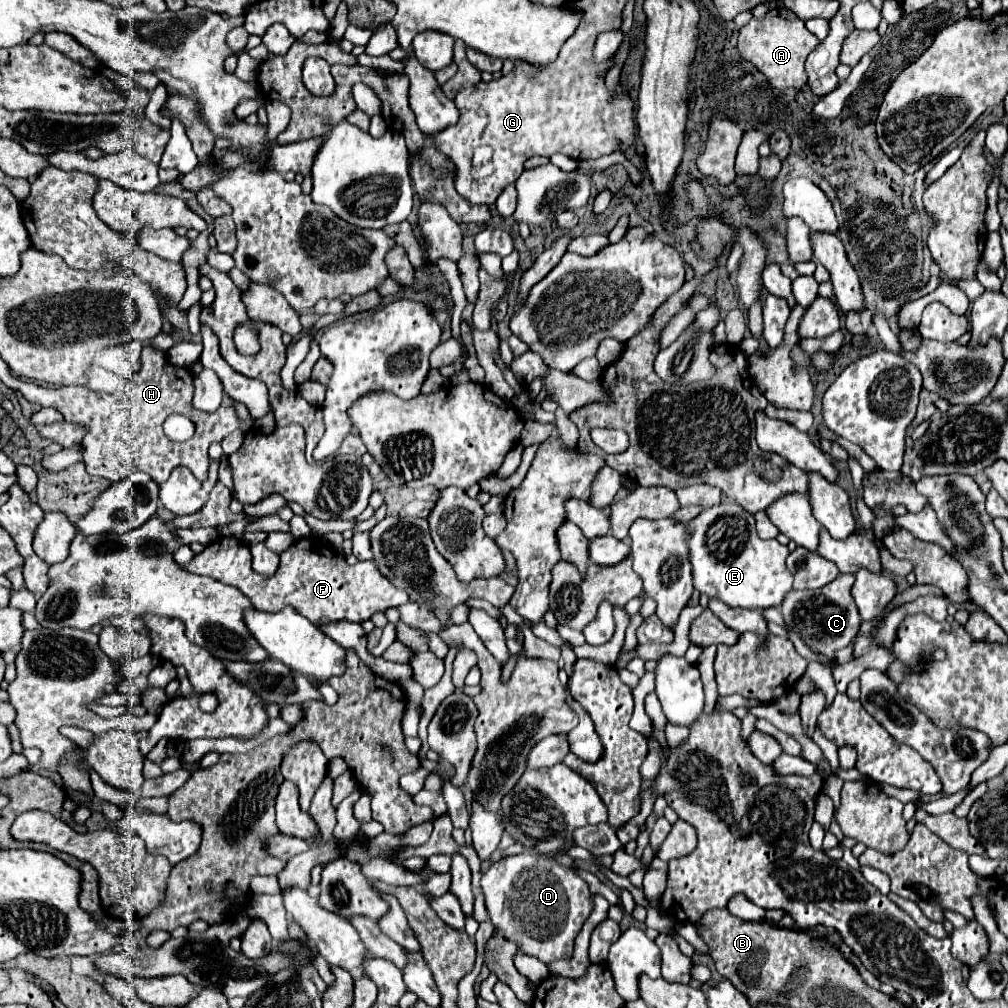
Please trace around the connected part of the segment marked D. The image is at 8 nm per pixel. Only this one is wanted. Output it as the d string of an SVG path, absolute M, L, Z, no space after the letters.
M518 853L492 863L482 873L480 885L492 923L518 943L522 953L538 957L546 965L572 955L574 937L592 913L588 885L572 869L542 855Z

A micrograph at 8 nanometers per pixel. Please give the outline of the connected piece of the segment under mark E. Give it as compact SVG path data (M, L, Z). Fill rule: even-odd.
M720 503L704 509L686 525L686 533L696 591L716 597L730 607L764 609L778 607L792 589L792 573L784 565L790 553L788 547L780 545L776 539L760 539L754 515L740 505Z

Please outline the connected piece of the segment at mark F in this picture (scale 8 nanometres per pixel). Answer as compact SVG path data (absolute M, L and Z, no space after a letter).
M218 537L218 539L220 541L210 543L184 569L238 587L258 611L274 613L284 609L286 605L292 605L314 625L340 621L340 619L362 623L370 619L374 613L386 611L388 607L398 607L408 601L408 593L396 589L386 577L382 577L374 561L358 561L356 565L348 565L346 559L340 553L332 551L328 543L320 537L308 537L308 539L304 537L294 541L284 553L280 553L280 567L272 577L262 577L252 571L250 549L248 545L242 543L242 539L232 539L232 537Z

